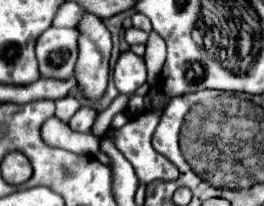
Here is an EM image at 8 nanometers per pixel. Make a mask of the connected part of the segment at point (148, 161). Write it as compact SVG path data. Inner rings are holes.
M145 110L137 116L133 116L123 128L107 130L103 134L103 136L109 136L115 144L115 148L131 162L131 166L135 168L135 174L141 180L141 184L149 184L151 180L172 181L179 174L177 166L173 162L169 162L165 156L161 156L159 152L155 152L153 146L151 146L151 136L153 136L159 120L161 120L161 114L163 114L163 110Z

